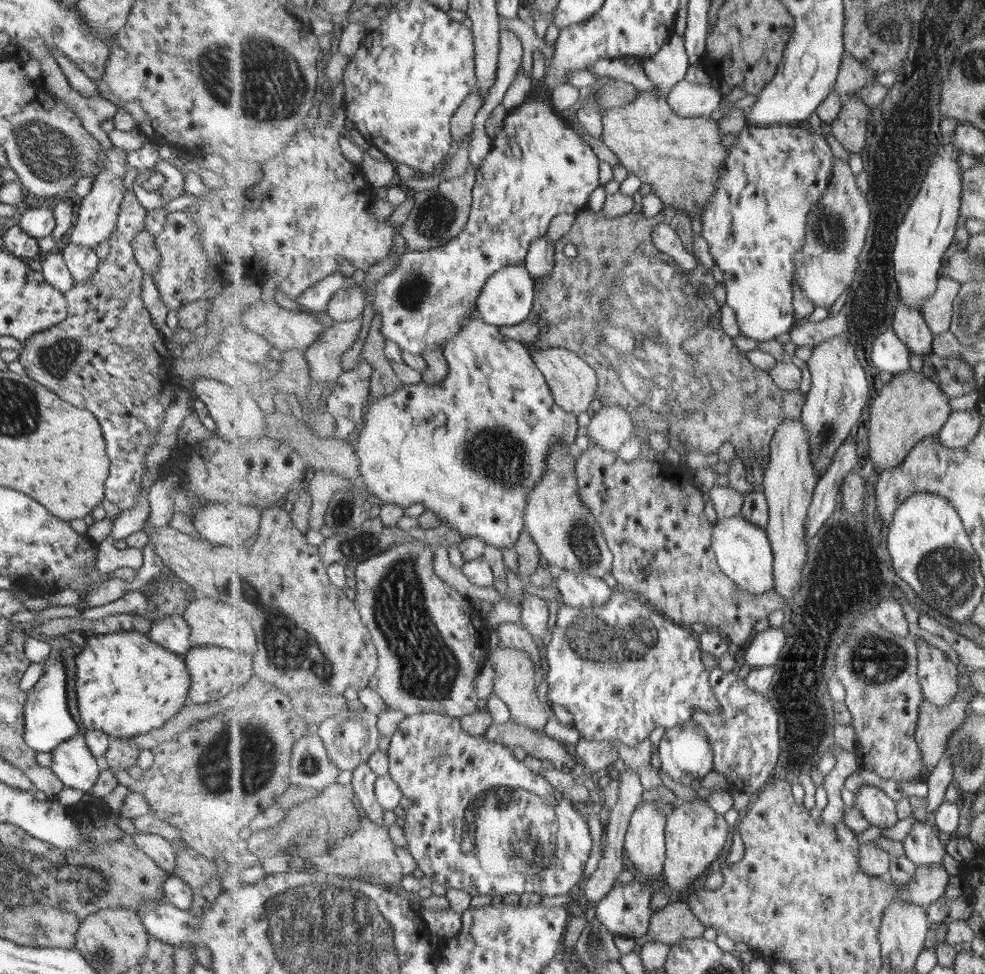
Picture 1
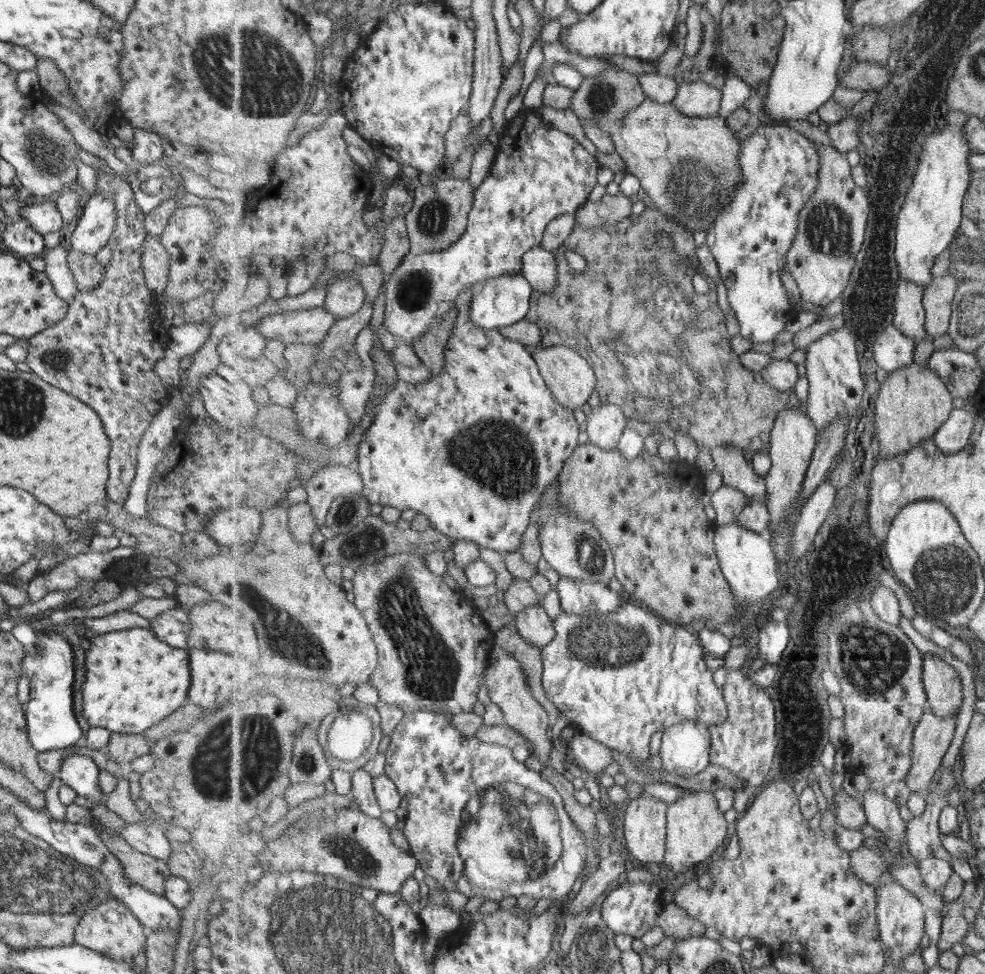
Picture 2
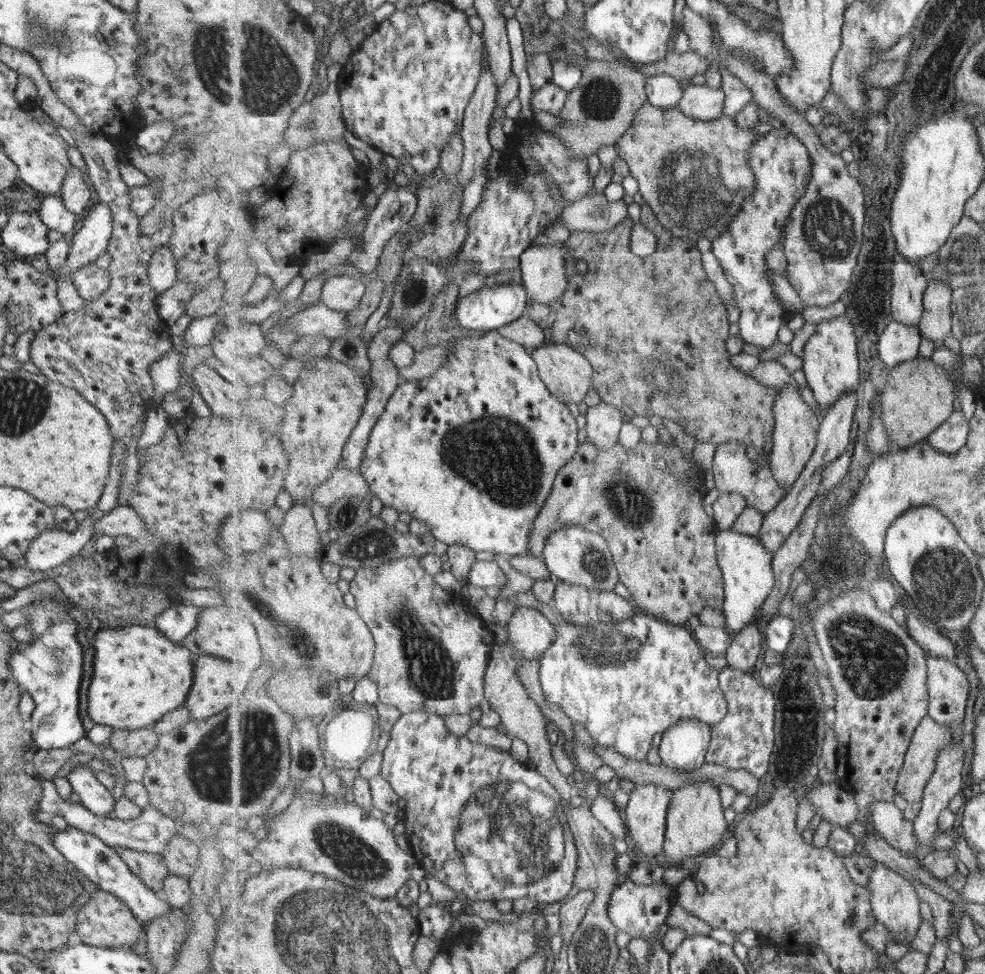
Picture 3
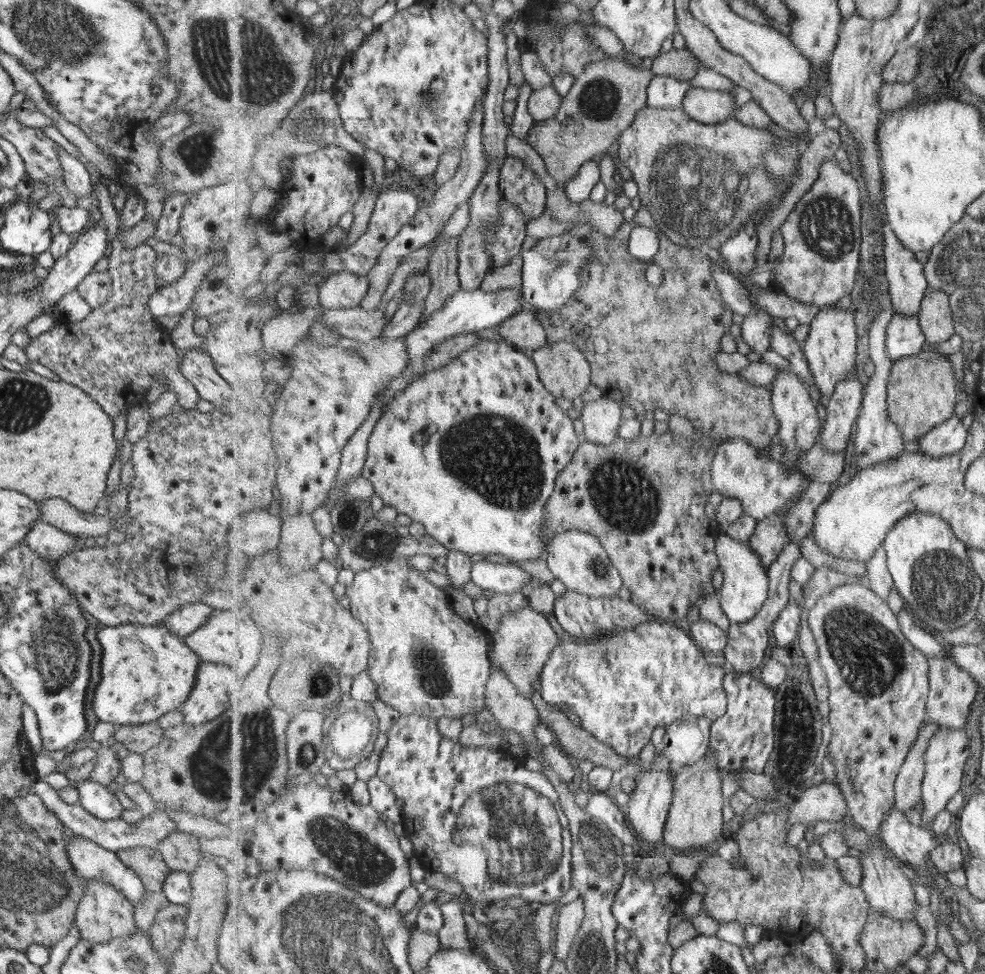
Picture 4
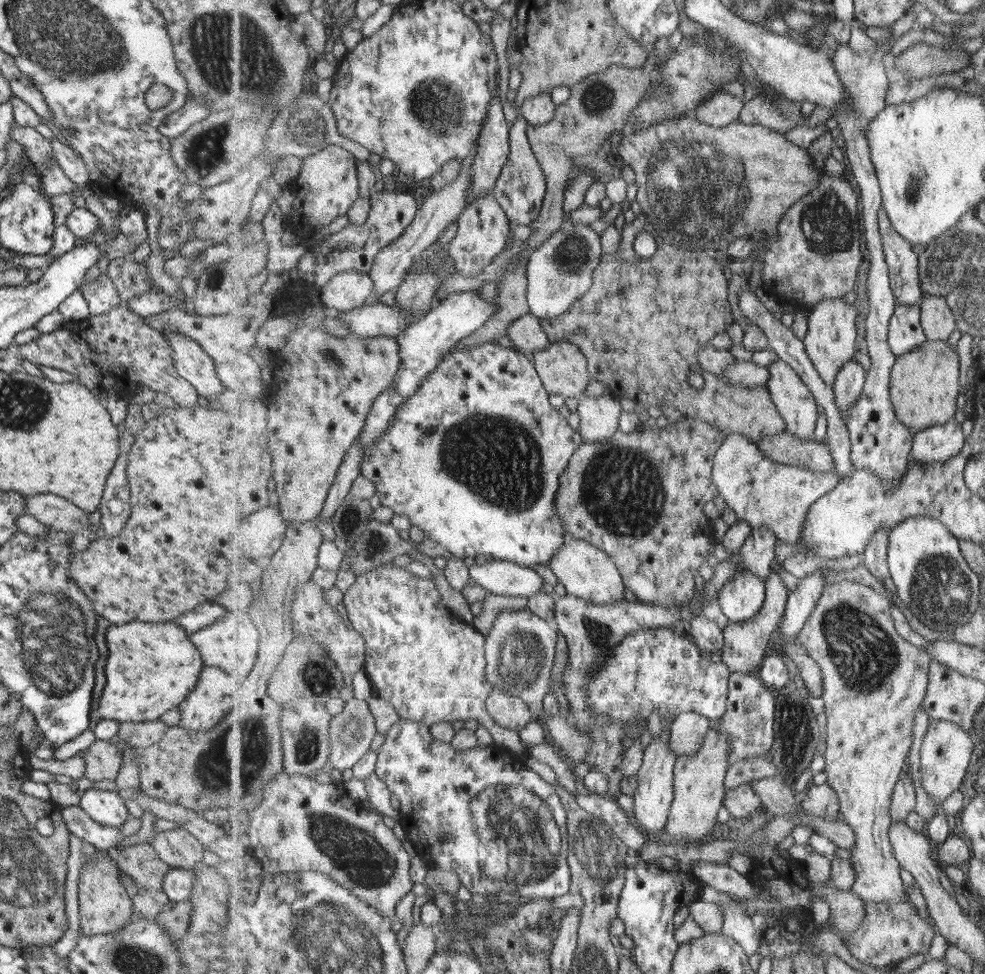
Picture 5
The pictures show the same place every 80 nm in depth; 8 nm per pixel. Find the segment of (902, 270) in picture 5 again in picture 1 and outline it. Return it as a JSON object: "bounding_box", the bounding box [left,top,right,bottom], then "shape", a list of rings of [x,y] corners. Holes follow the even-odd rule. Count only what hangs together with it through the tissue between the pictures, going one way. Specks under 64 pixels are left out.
{"bounding_box":[893,301,935,356],"shape":[[[899,301],[893,329],[913,353],[927,356],[932,353],[935,334],[929,328],[920,308]]]}

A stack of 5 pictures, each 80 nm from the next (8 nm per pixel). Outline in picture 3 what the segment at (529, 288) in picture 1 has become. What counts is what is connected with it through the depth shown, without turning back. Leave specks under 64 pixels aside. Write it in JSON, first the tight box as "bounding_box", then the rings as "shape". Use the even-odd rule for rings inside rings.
{"bounding_box":[456,281,529,331],"shape":[[[512,281],[503,282],[492,287],[483,286],[477,293],[460,298],[456,310],[456,321],[461,327],[471,330],[494,331],[511,324],[523,316],[529,309],[528,292],[525,292],[523,284]]]}

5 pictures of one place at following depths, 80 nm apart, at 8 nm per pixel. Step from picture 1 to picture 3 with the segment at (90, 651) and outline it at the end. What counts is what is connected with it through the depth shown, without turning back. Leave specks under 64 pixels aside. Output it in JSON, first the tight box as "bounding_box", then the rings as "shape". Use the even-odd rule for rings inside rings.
{"bounding_box":[87,624,193,730],"shape":[[[145,624],[129,625],[125,627],[116,627],[109,629],[94,629],[88,636],[88,639],[92,642],[94,648],[93,654],[93,678],[91,678],[89,685],[87,686],[87,714],[94,724],[104,724],[105,726],[111,726],[113,729],[127,729],[137,730],[141,727],[151,726],[156,720],[159,720],[167,712],[184,704],[189,687],[193,678],[193,653],[179,643],[173,644],[170,640],[167,640],[157,629],[153,626]]]}

